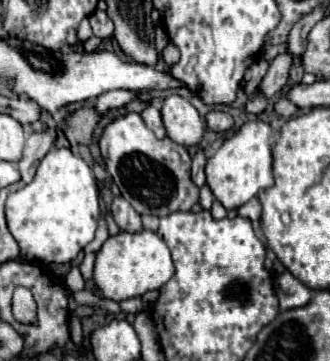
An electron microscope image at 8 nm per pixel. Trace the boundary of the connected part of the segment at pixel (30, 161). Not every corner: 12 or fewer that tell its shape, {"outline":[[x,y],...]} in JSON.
{"outline":[[56,131],[32,133],[18,161],[22,179],[30,183],[42,157],[54,147]]}

